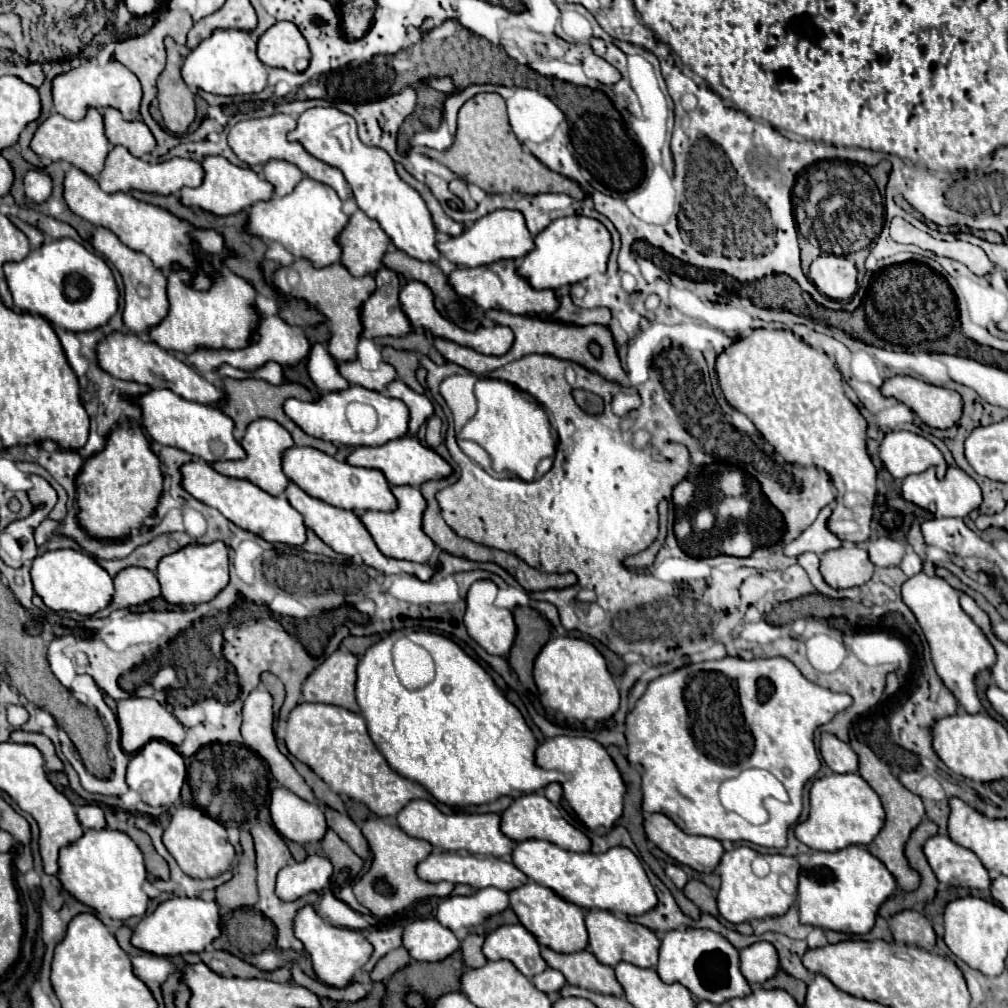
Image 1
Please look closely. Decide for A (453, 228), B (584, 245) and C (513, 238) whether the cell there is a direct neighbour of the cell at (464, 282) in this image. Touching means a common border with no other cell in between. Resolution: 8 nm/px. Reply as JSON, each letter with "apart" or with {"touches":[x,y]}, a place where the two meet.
{"A":"apart","B":{"touches":[528,282]},"C":{"touches":[486,263]}}

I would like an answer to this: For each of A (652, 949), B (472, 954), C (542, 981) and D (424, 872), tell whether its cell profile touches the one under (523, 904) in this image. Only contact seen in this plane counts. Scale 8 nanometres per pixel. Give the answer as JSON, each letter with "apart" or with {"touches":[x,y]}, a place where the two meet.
{"A":{"touches":[586,928]},"B":"apart","C":"apart","D":{"touches":[518,886]}}

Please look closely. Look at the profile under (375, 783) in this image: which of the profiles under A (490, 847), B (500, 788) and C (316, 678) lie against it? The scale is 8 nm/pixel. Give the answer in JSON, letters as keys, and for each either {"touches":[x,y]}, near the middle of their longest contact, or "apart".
{"A":{"touches":[410,801]},"B":{"touches":[390,765]},"C":{"touches":[329,703]}}

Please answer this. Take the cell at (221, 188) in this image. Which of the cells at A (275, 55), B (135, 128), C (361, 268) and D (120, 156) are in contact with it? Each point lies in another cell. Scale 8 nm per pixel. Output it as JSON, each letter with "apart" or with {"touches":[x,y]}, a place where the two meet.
{"A":"apart","B":"apart","C":"apart","D":{"touches":[197,185]}}

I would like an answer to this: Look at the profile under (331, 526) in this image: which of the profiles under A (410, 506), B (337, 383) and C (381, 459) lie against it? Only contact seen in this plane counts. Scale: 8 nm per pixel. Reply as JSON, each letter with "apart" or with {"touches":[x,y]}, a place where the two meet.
{"A":{"touches":[383,553]},"B":"apart","C":"apart"}

